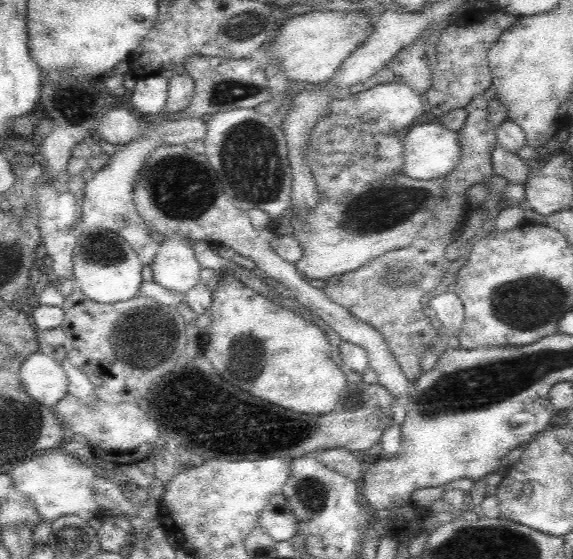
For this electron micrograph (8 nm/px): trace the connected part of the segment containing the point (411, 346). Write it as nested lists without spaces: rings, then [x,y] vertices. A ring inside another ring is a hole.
[[[478,95],[468,103],[465,110],[467,118],[464,127],[458,132],[462,157],[455,170],[445,177],[443,201],[446,202],[435,209],[435,216],[424,224],[409,246],[380,254],[354,271],[331,277],[323,286],[328,299],[345,307],[360,322],[370,324],[382,333],[403,374],[412,383],[422,375],[422,359],[439,337],[439,333],[442,333],[431,326],[423,310],[427,293],[435,289],[448,273],[451,259],[445,255],[445,249],[449,245],[450,235],[466,223],[466,189],[495,176],[491,153],[494,147],[498,147],[498,142],[496,128],[488,119],[488,101],[483,95]]]

